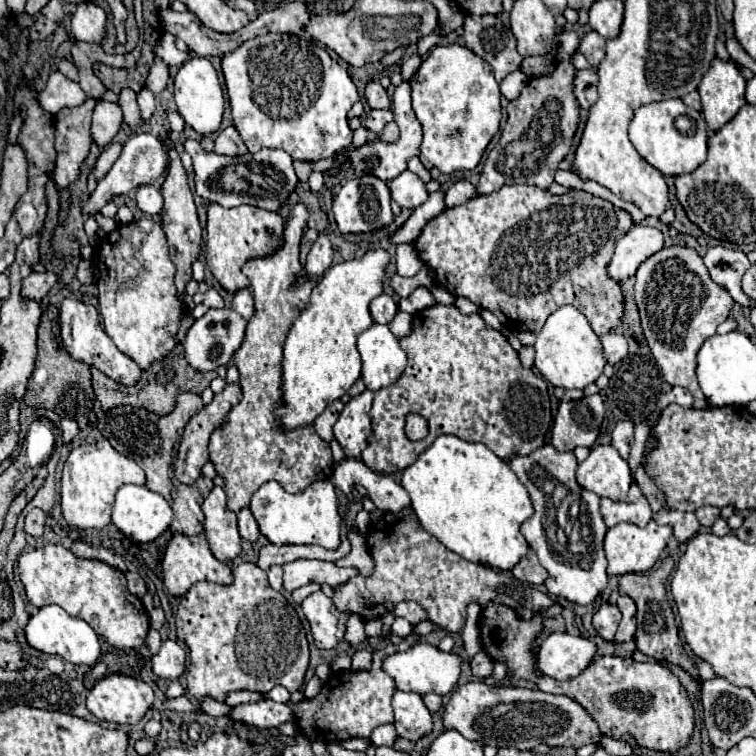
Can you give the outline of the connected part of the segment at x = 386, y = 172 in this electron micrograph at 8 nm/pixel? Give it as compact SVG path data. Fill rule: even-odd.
M402 81L394 95L392 95L392 111L396 115L396 123L400 127L400 139L396 143L384 143L384 141L374 141L374 143L366 143L362 147L356 147L352 151L346 153L344 159L340 159L334 167L332 167L332 173L336 173L340 169L342 163L346 163L346 159L356 167L356 173L362 175L362 173L372 173L384 181L390 181L394 177L398 177L404 169L406 169L406 163L410 157L414 155L420 155L420 143L422 143L422 125L420 121L416 119L414 111L412 111L412 105L410 105L410 83L408 81Z

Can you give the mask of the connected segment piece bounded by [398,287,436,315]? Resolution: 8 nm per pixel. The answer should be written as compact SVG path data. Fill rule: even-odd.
M418 287L408 299L400 299L398 307L400 307L400 311L406 311L406 313L414 315L414 313L418 313L418 311L422 311L422 309L432 307L434 303L436 303L436 301L434 301L432 293L430 293L426 287Z

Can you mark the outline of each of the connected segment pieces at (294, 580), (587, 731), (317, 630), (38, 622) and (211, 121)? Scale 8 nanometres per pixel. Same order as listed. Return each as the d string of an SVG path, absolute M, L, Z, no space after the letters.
M296 559L284 565L284 589L294 591L308 583L328 583L338 587L354 575L358 575L358 569L354 567L338 567L336 563L316 559Z
M472 681L452 695L444 711L444 727L460 731L466 739L492 747L534 749L540 743L550 747L578 749L588 743L598 743L602 733L590 713L566 695L552 695L540 689L494 687L484 681Z
M322 591L308 595L302 601L302 611L310 623L314 645L318 649L334 649L344 641L346 621L350 613L336 609L332 599Z
M58 605L40 607L34 615L30 615L30 621L28 621L24 633L26 633L26 641L30 647L34 647L42 653L48 653L48 655L60 655L74 665L94 665L102 655L100 639L94 633L94 629L86 621L68 615Z
M192 57L184 61L184 65L178 69L174 77L174 99L178 105L178 113L194 131L202 135L210 135L220 129L222 113L224 113L224 97L216 69L206 57Z

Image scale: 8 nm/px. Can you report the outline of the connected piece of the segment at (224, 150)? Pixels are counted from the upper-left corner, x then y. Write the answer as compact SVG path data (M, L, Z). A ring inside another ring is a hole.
M232 125L222 129L216 135L216 139L214 139L214 153L218 153L218 155L230 155L230 157L234 157L234 155L242 155L246 151L248 149L246 149L242 137L238 135L236 127L232 127Z

